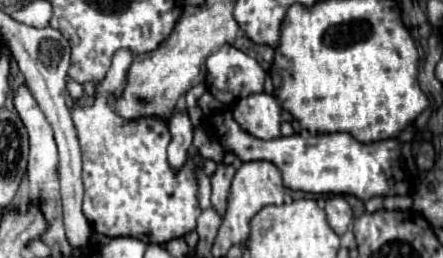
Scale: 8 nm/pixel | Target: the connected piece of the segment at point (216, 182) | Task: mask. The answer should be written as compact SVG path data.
M220 162L216 172L210 176L212 180L212 206L224 214L226 210L226 200L228 200L228 190L230 190L230 182L232 182L232 176L234 176L236 168L232 164L224 164Z

